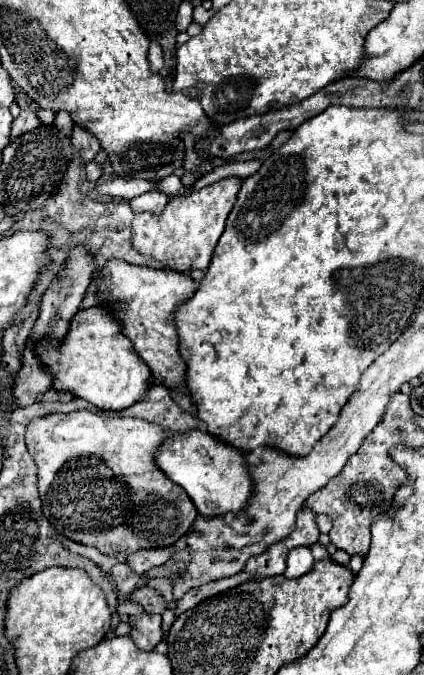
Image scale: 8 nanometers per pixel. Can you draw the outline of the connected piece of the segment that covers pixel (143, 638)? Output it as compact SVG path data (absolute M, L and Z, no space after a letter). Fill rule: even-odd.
M126 600L118 606L120 620L130 624L130 638L134 638L136 646L140 650L154 650L156 644L162 640L162 628L160 628L160 614L148 614L142 610L142 606Z

